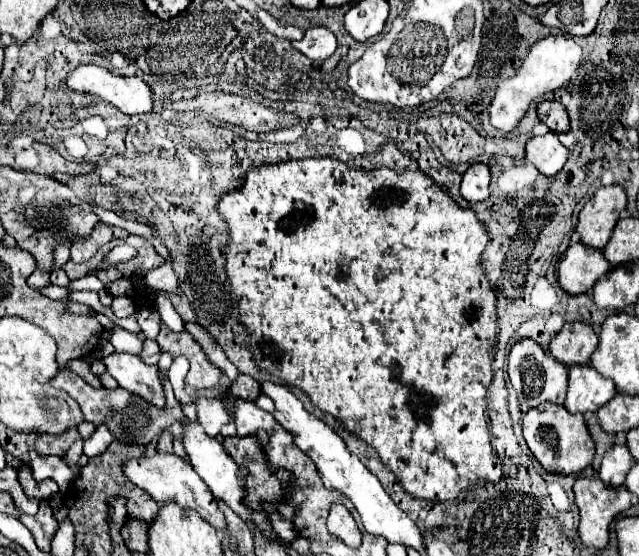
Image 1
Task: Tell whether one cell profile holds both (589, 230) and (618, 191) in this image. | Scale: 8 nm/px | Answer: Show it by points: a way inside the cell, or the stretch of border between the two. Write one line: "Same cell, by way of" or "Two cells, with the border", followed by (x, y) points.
Same cell, by way of (605, 210)

